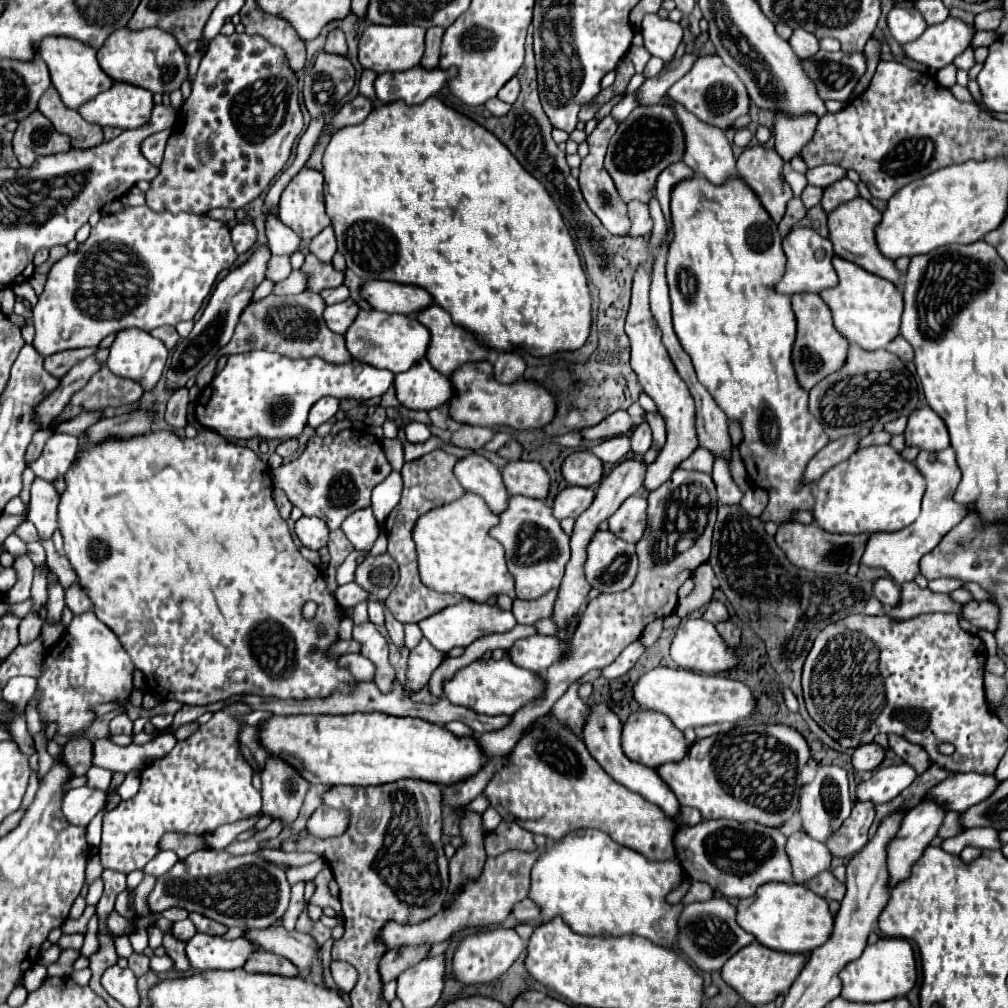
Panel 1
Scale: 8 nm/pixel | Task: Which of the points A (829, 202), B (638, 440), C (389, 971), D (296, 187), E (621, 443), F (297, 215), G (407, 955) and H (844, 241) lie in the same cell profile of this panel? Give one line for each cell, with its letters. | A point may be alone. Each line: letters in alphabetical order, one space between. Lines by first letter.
A
B
C G
D F
E
H

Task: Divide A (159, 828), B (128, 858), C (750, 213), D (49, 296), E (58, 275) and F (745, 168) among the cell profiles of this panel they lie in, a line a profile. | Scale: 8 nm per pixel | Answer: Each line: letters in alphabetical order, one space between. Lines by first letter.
A B
C
D E
F

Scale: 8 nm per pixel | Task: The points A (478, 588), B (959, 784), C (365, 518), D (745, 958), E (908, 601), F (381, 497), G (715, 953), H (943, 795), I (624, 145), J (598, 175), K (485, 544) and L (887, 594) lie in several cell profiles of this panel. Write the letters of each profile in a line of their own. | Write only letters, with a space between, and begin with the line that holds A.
A K
B H
C
D
E
F
G
I
J
L

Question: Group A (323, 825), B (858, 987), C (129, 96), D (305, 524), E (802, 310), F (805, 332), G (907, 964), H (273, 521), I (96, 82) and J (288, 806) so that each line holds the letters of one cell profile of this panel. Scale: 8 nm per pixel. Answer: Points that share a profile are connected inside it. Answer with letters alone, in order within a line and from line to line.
A
B G
C
D
E F
H
I
J

